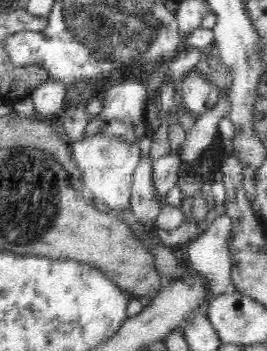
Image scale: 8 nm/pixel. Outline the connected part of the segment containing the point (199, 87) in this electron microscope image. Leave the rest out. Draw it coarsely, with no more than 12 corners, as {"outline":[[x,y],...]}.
{"outline":[[196,69],[180,84],[184,108],[208,113],[222,90]]}

